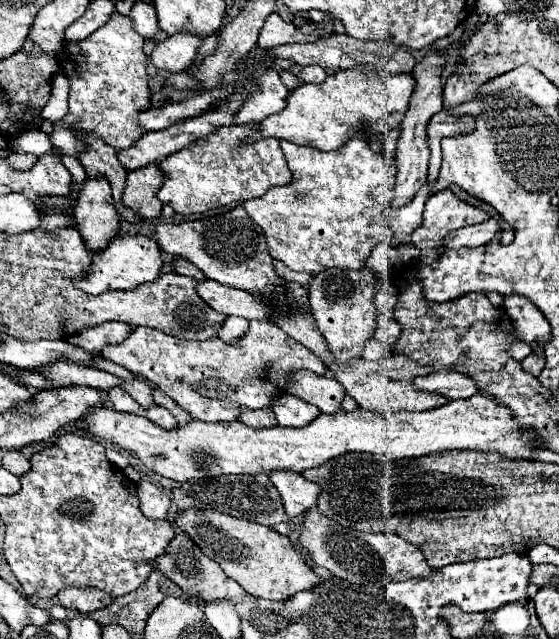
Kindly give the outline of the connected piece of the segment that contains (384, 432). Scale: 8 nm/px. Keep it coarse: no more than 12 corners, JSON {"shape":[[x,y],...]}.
{"shape":[[478,392],[430,412],[320,414],[302,428],[190,422],[164,432],[94,408],[86,432],[186,482],[304,472],[346,452],[532,458]]}

